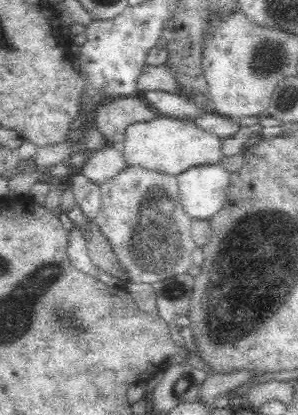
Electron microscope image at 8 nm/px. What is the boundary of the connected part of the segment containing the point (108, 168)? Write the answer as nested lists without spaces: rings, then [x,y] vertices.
[[[106,143],[99,149],[87,150],[82,160],[85,162],[81,168],[83,174],[99,185],[128,166],[123,147],[118,143]]]

